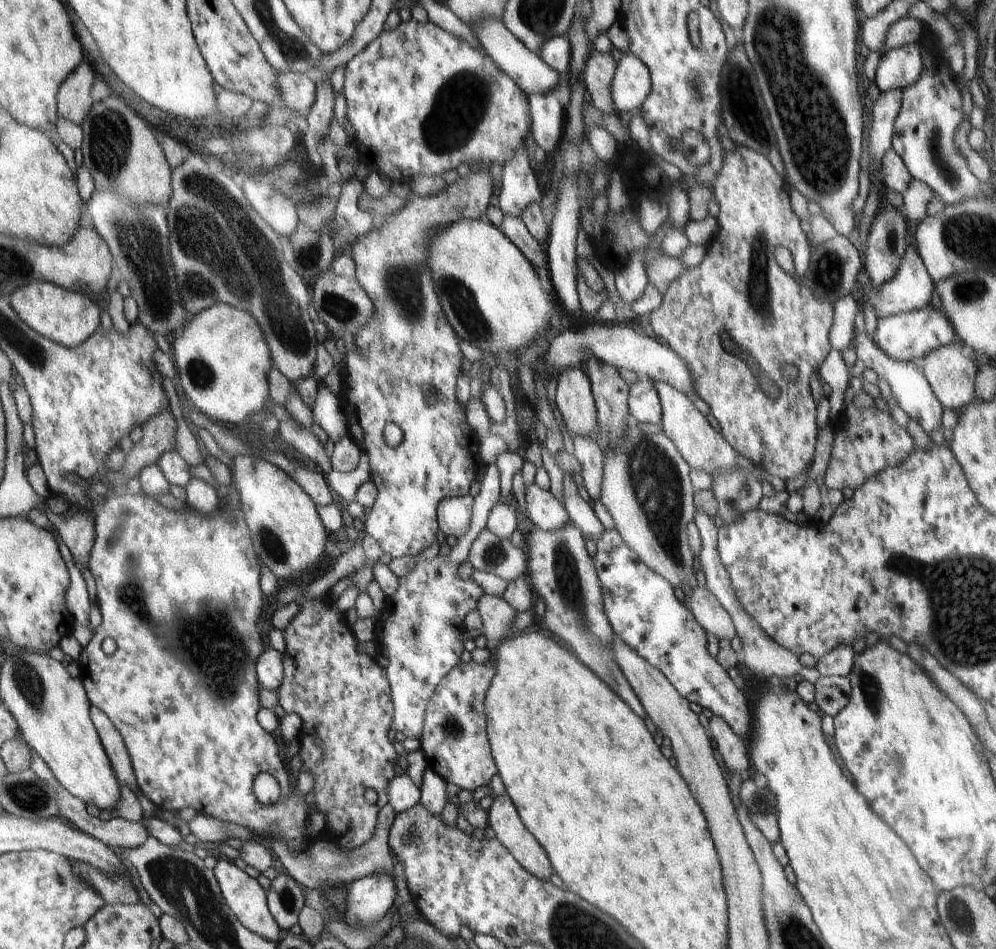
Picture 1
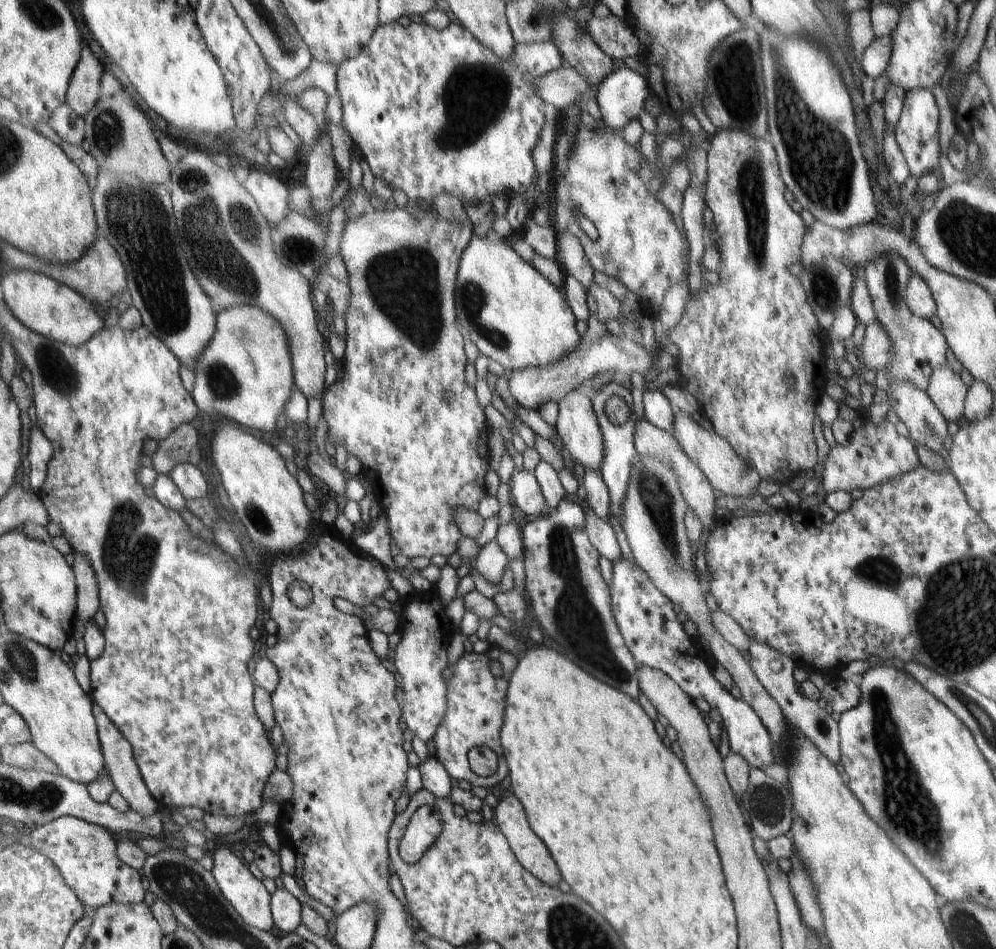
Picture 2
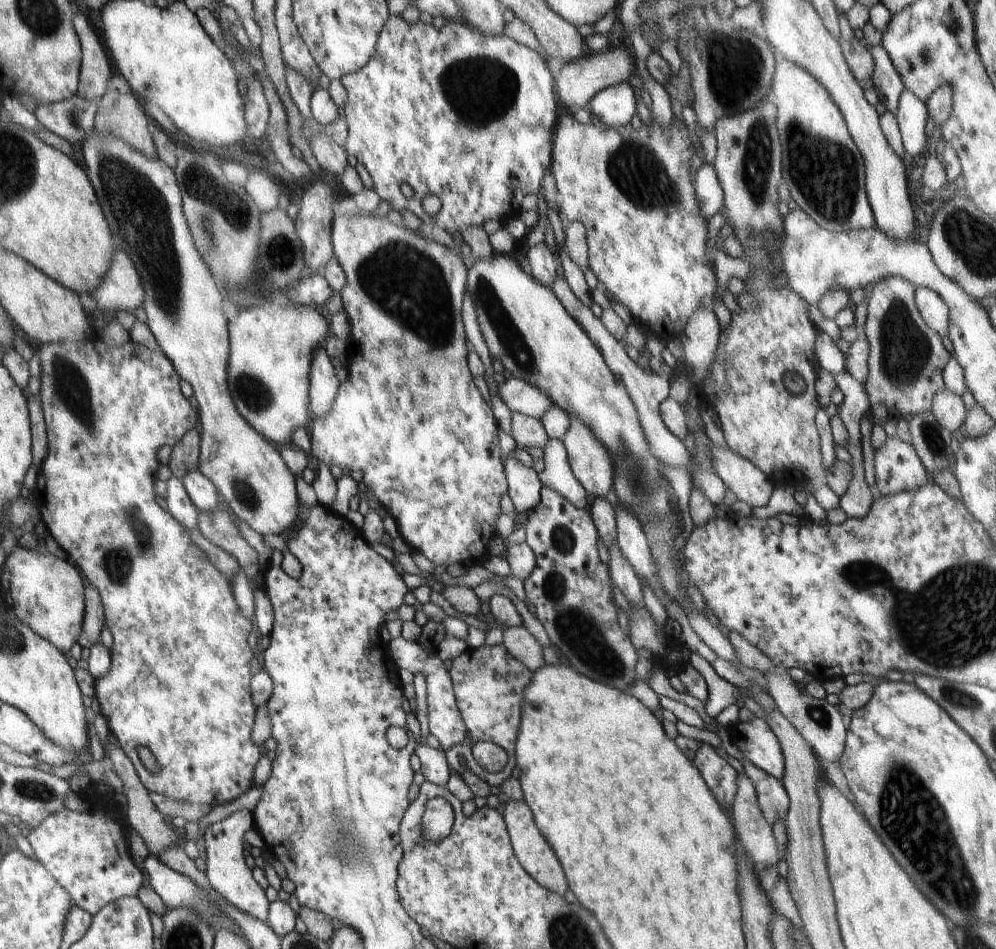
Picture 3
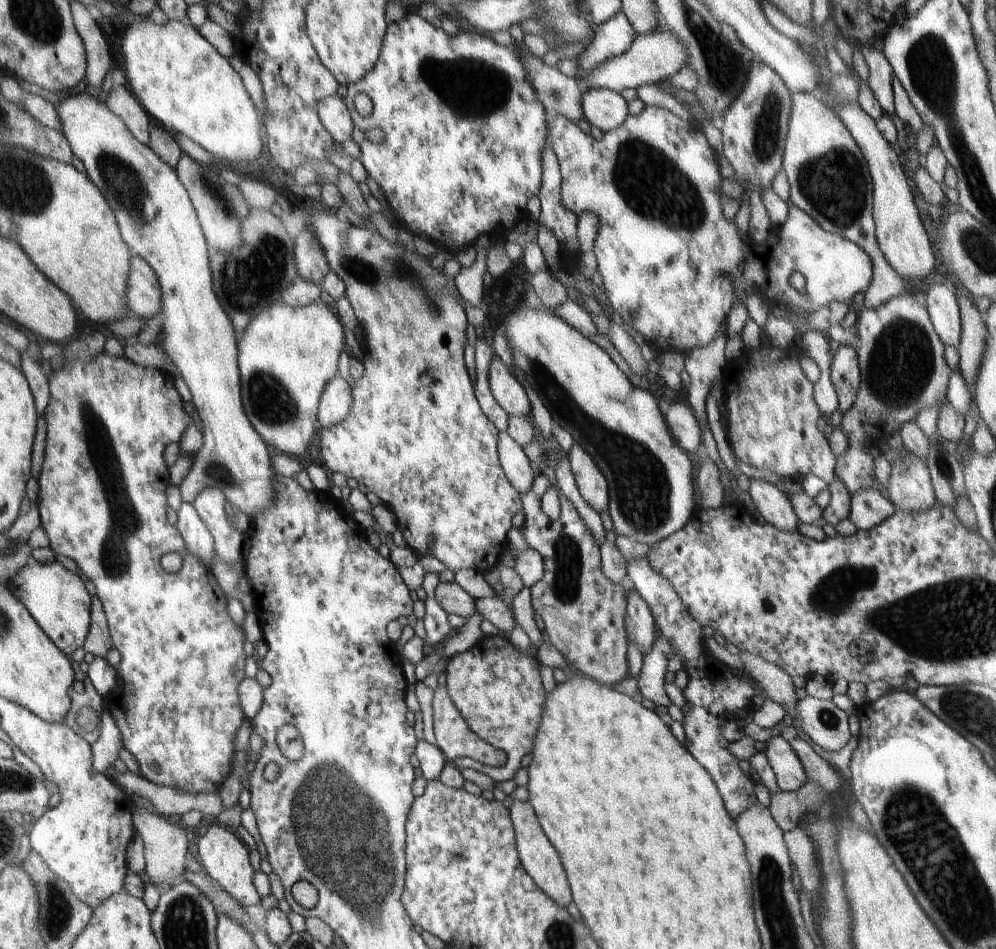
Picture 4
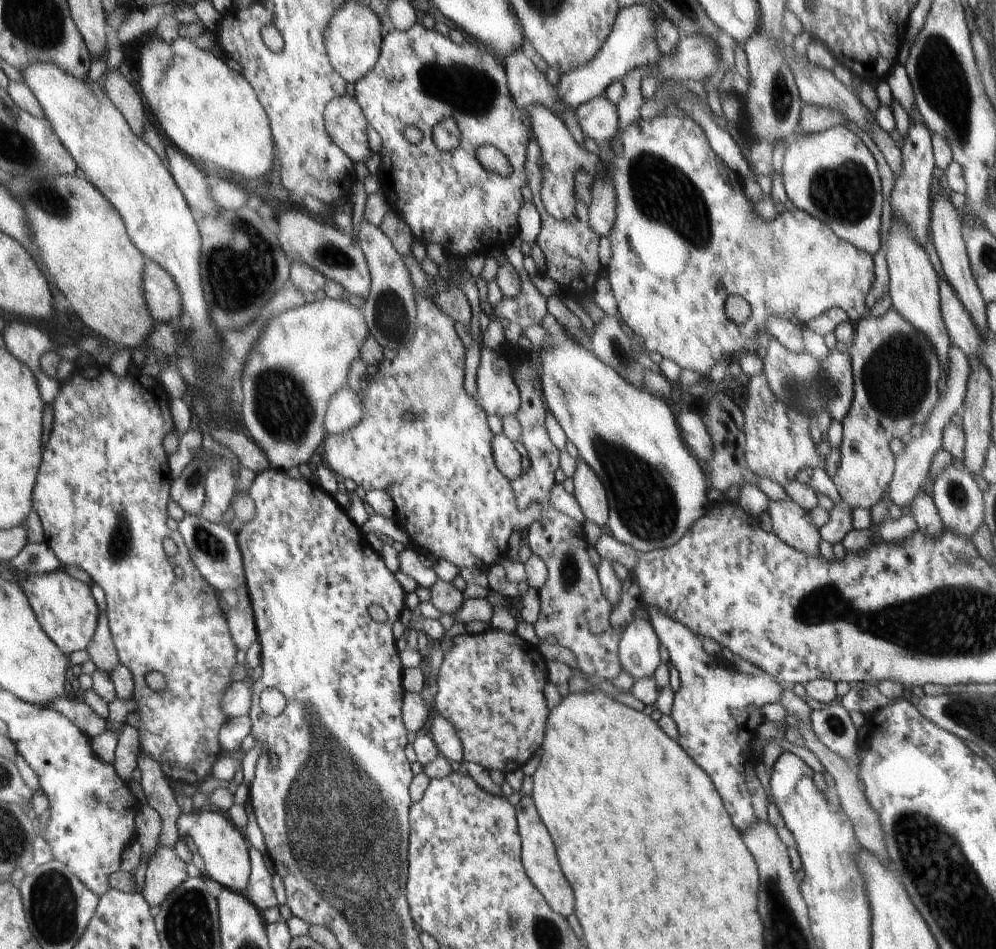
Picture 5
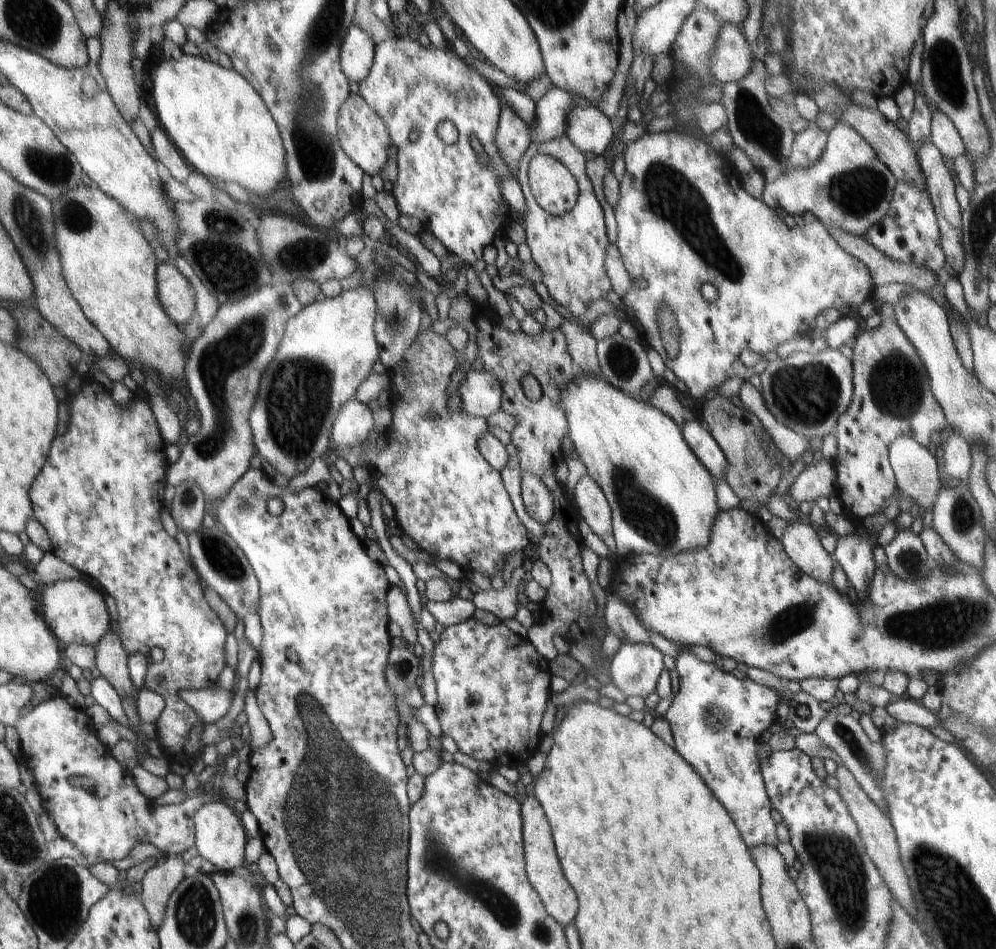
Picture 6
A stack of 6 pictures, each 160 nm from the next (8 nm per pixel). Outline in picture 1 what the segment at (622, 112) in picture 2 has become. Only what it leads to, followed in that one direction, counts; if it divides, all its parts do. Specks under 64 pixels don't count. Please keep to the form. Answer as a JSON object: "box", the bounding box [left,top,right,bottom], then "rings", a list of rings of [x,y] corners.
{"box":[611,53,652,113],"rings":[[[623,53],[616,66],[611,92],[616,113],[638,112],[652,91],[650,70],[634,54]]]}

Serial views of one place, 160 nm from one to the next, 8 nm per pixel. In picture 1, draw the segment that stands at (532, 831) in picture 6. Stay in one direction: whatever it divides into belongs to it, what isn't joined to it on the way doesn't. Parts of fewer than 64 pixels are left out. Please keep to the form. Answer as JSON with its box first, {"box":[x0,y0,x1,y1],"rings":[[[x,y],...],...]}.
{"box":[487,795,552,881],"rings":[[[507,795],[494,797],[492,806],[487,811],[488,825],[496,840],[508,853],[535,878],[550,881],[552,869],[544,848],[522,824],[514,804]]]}

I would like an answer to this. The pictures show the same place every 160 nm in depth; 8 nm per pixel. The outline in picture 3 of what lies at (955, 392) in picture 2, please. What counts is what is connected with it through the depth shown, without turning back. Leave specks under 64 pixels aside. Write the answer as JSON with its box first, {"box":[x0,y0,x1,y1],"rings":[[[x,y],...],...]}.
{"box":[933,388,967,434],"rings":[[[944,388],[933,396],[933,415],[938,424],[950,434],[961,430],[966,420],[967,410],[964,408],[962,399],[953,392]]]}

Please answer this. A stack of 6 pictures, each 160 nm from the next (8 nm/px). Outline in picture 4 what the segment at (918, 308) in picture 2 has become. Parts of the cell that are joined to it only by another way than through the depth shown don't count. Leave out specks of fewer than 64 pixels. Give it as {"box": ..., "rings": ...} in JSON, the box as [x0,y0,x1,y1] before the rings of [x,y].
{"box":[924,284,961,348],"rings":[[[933,284],[924,296],[926,310],[941,341],[957,348],[961,341],[961,314],[955,292]]]}

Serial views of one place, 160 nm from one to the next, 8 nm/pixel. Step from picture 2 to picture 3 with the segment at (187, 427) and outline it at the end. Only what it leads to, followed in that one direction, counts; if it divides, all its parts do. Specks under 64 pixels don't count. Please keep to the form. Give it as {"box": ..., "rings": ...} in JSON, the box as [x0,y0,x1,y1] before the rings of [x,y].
{"box":[168,429,201,481],"rings":[[[191,429],[184,434],[184,437],[174,447],[170,454],[168,467],[172,477],[182,481],[182,478],[192,472],[199,470],[201,439],[196,429]]]}

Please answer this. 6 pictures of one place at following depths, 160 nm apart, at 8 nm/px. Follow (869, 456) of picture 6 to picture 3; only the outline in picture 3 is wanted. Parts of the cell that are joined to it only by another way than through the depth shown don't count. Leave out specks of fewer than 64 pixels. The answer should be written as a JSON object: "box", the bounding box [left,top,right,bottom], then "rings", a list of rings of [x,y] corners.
{"box":[862,276,952,418],"rings":[[[887,276],[867,287],[867,317],[862,330],[870,345],[868,376],[863,384],[869,400],[869,410],[876,404],[884,404],[889,418],[910,418],[932,410],[933,396],[945,388],[943,372],[952,354],[944,347],[942,338],[921,317],[915,305],[916,286],[900,277]]]}

